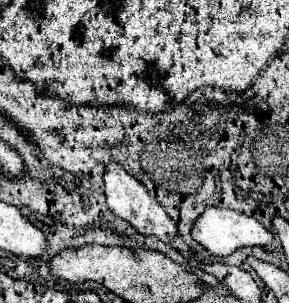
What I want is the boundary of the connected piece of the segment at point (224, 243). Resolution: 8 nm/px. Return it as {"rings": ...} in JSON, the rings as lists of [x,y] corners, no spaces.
{"rings":[[[207,207],[193,221],[191,237],[197,243],[201,243],[203,247],[207,247],[211,251],[211,255],[215,255],[215,257],[227,257],[235,249],[245,247],[245,245],[269,245],[273,241],[273,233],[269,233],[257,219],[253,219],[245,213],[231,211],[231,209],[221,209],[221,207]]]}

